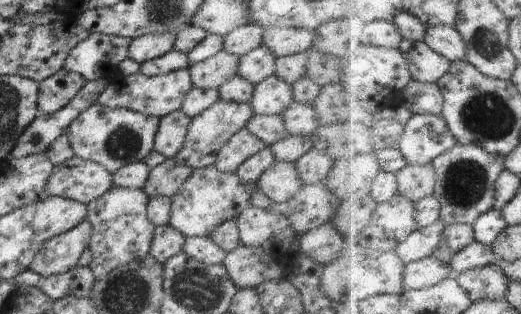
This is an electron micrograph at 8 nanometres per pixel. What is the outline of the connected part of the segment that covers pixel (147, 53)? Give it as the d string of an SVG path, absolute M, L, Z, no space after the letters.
M147 34L133 39L129 46L130 60L144 64L150 62L159 56L164 56L167 52L173 49L175 43L175 36L172 34Z

